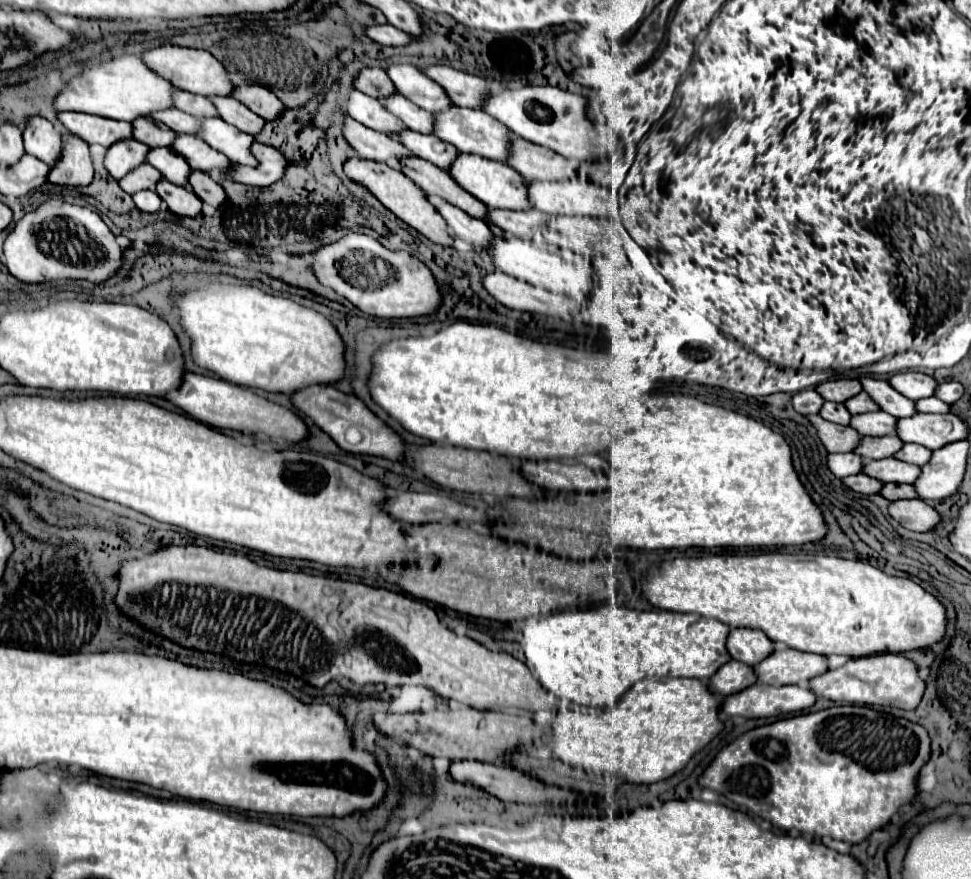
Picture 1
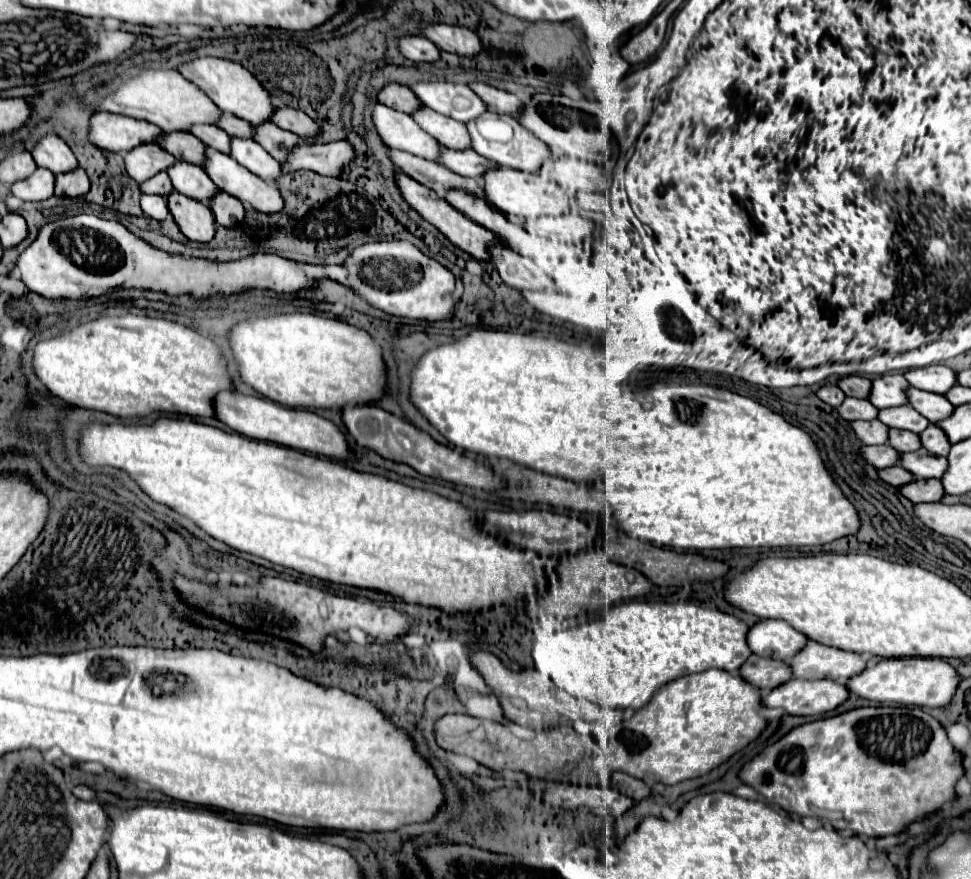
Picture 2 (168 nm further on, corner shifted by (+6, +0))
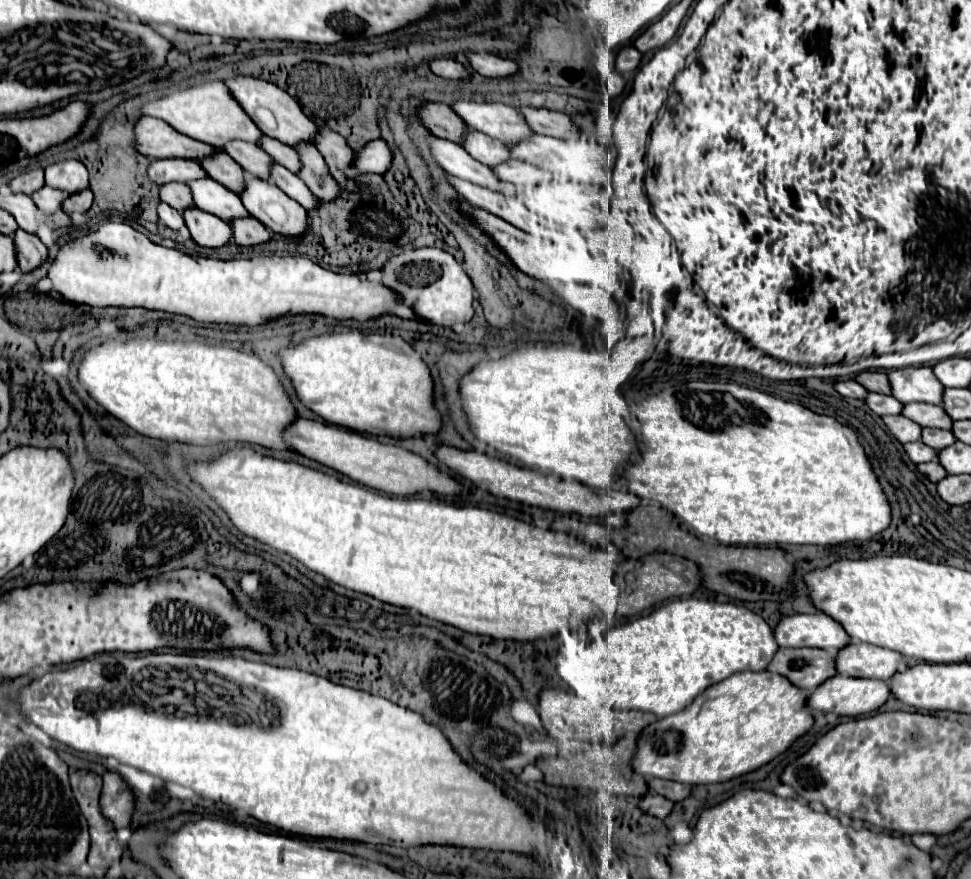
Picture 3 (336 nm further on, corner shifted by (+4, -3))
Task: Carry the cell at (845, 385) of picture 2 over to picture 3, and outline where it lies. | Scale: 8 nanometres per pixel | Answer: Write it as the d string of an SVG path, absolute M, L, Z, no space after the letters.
M862 372L856 376L856 380L868 388L870 392L880 392L880 394L890 394L890 382L886 372Z

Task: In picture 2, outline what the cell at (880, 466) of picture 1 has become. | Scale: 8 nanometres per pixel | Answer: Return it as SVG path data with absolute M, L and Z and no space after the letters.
M918 449L916 453L900 453L898 465L912 473L916 479L930 479L944 473L946 457L934 457L924 449Z

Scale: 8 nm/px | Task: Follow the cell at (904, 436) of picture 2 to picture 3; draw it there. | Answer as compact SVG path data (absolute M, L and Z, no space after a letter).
M924 428L922 430L922 442L932 446L932 448L946 448L950 444L954 444L954 432L952 430L940 430L940 428Z

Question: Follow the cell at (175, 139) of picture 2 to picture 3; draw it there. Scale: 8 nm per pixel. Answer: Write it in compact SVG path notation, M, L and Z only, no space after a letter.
M220 152L216 156L210 156L206 160L200 160L200 164L204 166L204 170L208 172L210 178L214 178L220 184L224 184L228 190L232 190L234 194L242 192L244 170L226 152Z

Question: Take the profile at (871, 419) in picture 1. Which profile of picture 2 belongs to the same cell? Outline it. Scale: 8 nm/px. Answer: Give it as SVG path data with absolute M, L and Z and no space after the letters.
M900 405L892 409L882 409L878 413L878 421L884 421L890 429L906 429L912 433L922 433L930 423L926 417L920 417L910 405Z

